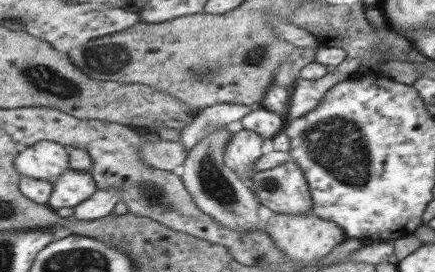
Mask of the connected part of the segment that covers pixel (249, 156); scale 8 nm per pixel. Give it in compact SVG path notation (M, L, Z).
M240 125L234 130L232 142L227 148L224 159L230 169L236 171L246 183L251 183L251 178L257 172L254 170L258 159L264 156L264 139L252 129Z

